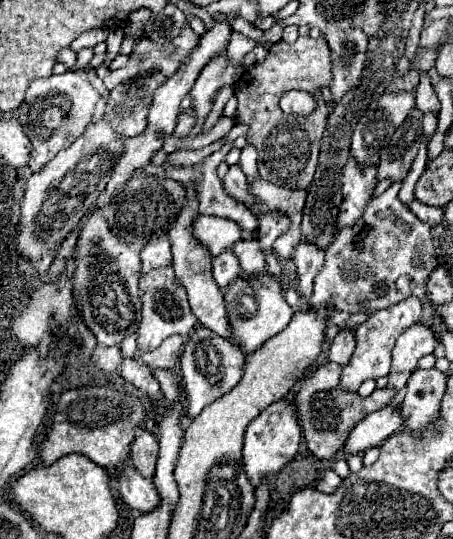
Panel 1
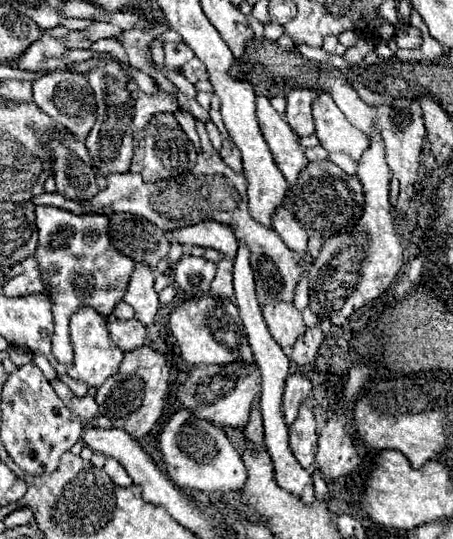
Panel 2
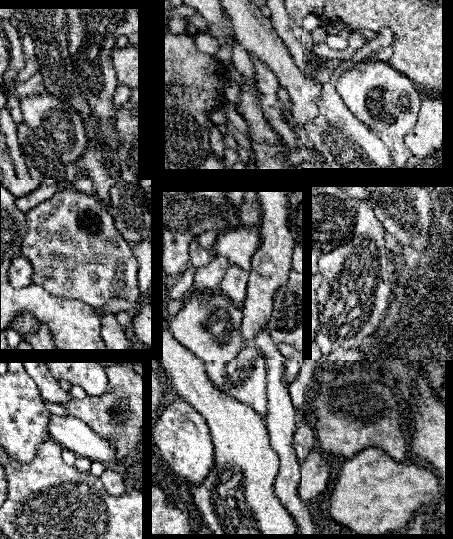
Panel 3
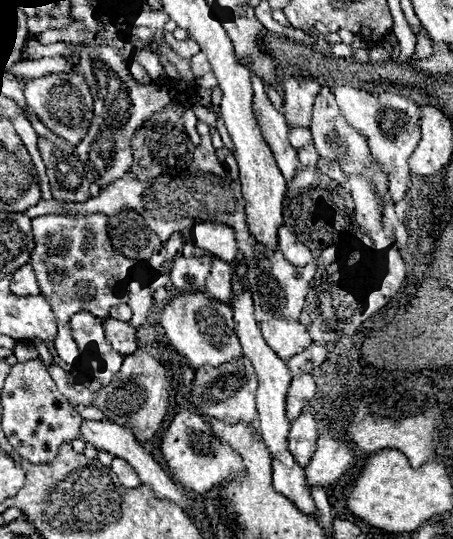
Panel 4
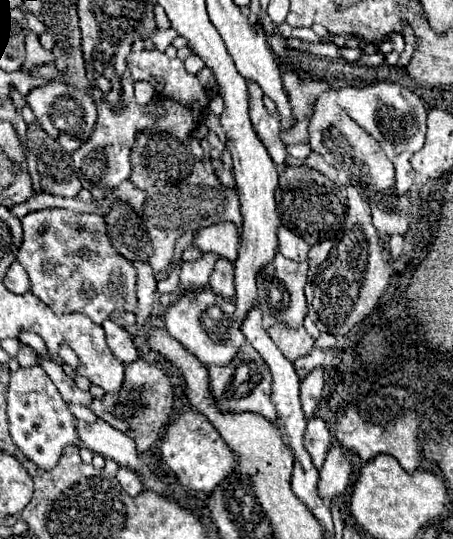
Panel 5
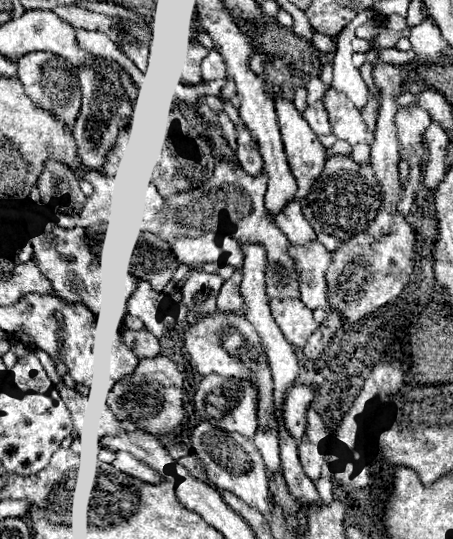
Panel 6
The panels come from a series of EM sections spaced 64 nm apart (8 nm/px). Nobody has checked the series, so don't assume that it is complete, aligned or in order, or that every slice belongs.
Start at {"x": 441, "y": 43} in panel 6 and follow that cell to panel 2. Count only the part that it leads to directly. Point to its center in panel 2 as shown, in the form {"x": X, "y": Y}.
{"x": 410, "y": 39}

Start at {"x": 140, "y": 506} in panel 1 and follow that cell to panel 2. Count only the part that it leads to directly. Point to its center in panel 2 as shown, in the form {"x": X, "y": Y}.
{"x": 336, "y": 455}

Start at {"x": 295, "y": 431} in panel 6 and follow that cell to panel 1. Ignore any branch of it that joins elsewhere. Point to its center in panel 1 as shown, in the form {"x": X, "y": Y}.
{"x": 140, "y": 377}

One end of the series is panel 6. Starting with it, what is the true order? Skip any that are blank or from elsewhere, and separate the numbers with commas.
6, 2, 4, 5, 3, 1

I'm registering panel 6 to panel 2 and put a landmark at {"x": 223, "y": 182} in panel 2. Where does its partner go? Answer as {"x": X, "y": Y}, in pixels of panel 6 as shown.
{"x": 239, "y": 190}

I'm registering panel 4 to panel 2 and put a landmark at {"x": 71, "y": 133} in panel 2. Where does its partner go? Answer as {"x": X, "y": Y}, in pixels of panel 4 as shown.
{"x": 65, "y": 136}

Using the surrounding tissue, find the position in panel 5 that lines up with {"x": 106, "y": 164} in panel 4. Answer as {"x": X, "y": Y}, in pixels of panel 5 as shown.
{"x": 103, "y": 168}

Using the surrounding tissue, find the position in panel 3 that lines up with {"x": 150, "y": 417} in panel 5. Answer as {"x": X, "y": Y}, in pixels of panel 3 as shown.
{"x": 134, "y": 417}

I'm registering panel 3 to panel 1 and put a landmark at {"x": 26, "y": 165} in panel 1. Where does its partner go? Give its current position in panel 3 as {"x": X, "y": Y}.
{"x": 415, "y": 152}

